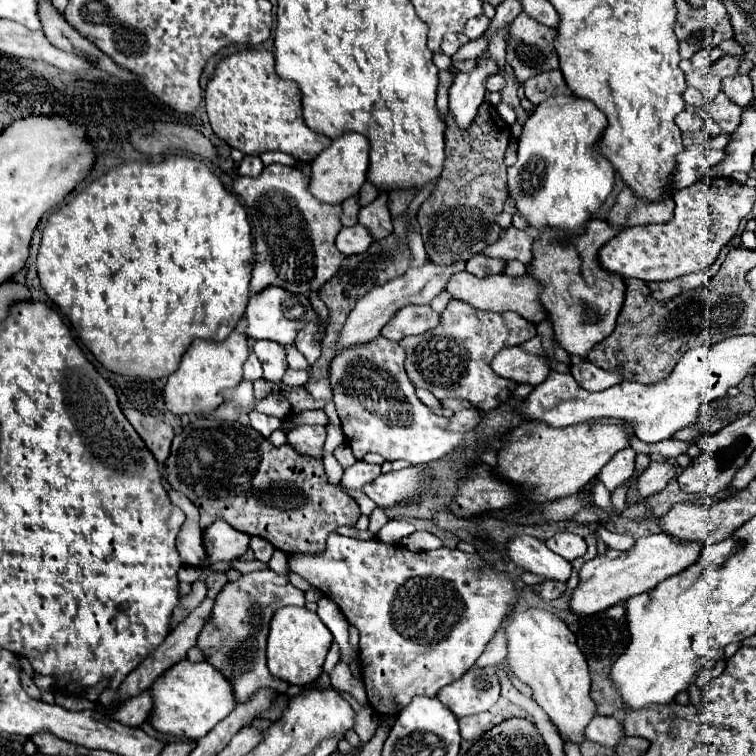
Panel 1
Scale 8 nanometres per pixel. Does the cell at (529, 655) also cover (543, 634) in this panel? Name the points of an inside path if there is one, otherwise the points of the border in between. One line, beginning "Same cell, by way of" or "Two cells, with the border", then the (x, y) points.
Same cell, by way of (531, 654)

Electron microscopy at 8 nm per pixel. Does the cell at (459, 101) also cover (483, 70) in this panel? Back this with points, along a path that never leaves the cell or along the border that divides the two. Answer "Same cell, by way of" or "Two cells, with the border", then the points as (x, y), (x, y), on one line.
Same cell, by way of (471, 86)

